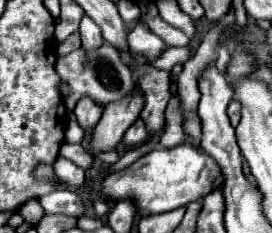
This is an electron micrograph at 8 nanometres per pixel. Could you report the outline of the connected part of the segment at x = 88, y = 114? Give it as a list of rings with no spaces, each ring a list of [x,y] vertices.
[[[84,96],[84,98],[80,98],[80,100],[76,102],[74,114],[76,114],[76,118],[78,118],[78,124],[86,130],[86,128],[94,126],[94,124],[100,120],[102,110],[104,110],[104,108],[102,108],[98,102],[94,102],[92,98]]]

